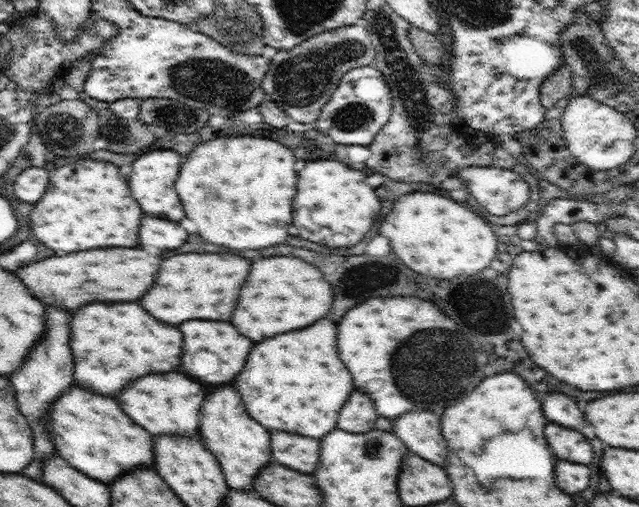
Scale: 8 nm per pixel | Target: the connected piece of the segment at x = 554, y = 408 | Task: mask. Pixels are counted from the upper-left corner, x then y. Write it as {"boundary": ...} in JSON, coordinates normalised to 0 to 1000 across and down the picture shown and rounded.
{"boundary":[[[861,773],[854,777],[854,789],[848,793],[851,817],[859,828],[879,836],[886,844],[901,844],[911,848],[914,844],[914,821],[908,813],[908,805],[901,801],[901,793],[883,777],[870,777]]]}

